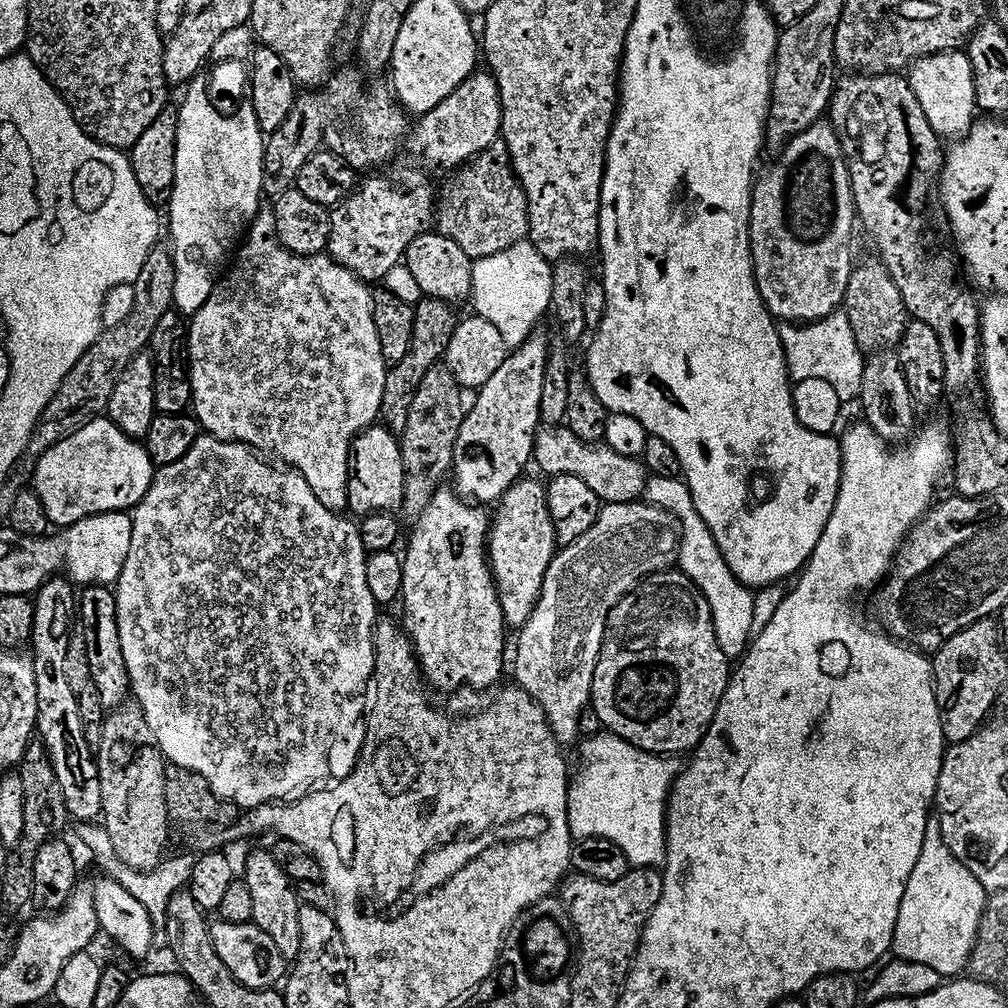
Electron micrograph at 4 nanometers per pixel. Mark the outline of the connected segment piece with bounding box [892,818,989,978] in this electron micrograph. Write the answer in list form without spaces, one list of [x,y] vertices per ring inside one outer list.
[[[929,819],[926,826],[926,842],[922,842],[922,858],[918,858],[918,866],[914,874],[910,874],[908,885],[904,891],[902,906],[898,910],[898,922],[892,939],[892,952],[903,963],[921,964],[930,970],[934,970],[941,978],[956,978],[960,972],[969,967],[972,952],[976,946],[976,936],[979,934],[979,926],[983,920],[984,910],[989,902],[989,891],[966,870],[966,866],[946,846],[942,826],[939,819]]]

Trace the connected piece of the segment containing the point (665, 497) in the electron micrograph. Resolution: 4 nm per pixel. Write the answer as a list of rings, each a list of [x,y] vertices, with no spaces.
[[[656,476],[648,484],[643,499],[647,503],[654,504],[658,508],[665,508],[667,512],[671,512],[677,520],[680,521],[680,551],[678,553],[679,571],[696,583],[696,588],[704,595],[706,602],[712,611],[712,621],[714,622],[714,630],[718,638],[718,646],[722,646],[722,654],[728,656],[729,661],[736,662],[743,657],[744,653],[750,647],[750,641],[754,636],[756,624],[756,600],[753,589],[743,584],[739,578],[730,570],[730,566],[726,562],[726,558],[722,558],[722,550],[718,550],[718,542],[714,542],[714,534],[710,534],[710,530],[706,526],[706,522],[702,522],[702,514],[698,514],[698,510],[694,506],[694,498],[692,491],[688,489],[687,483],[683,479],[675,480],[672,476]]]

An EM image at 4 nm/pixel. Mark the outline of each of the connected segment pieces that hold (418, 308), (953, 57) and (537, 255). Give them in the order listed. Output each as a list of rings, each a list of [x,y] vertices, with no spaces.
[[[424,298],[415,306],[412,344],[405,357],[390,369],[386,378],[380,416],[389,429],[403,430],[408,421],[410,406],[414,402],[414,394],[418,394],[418,386],[422,386],[422,378],[426,378],[433,366],[447,357],[450,338],[454,338],[458,323],[458,316],[451,310],[453,309],[447,303],[435,298]]]
[[[967,51],[939,52],[922,57],[907,69],[906,81],[921,103],[922,114],[941,138],[967,133],[977,119],[976,79]]]
[[[527,239],[490,258],[475,261],[472,268],[470,304],[476,307],[473,308],[475,315],[498,329],[508,349],[521,348],[537,331],[536,323],[548,316],[548,307],[552,305],[553,265],[532,245],[531,239]]]

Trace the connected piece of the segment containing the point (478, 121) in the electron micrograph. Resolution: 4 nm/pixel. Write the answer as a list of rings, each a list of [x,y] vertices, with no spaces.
[[[488,70],[473,72],[470,79],[462,82],[462,86],[458,86],[458,90],[454,90],[454,94],[442,102],[442,106],[434,106],[434,110],[423,113],[421,120],[424,120],[420,124],[424,160],[429,165],[424,164],[429,169],[448,170],[452,160],[459,160],[462,166],[475,160],[502,136],[504,107],[495,76]]]

